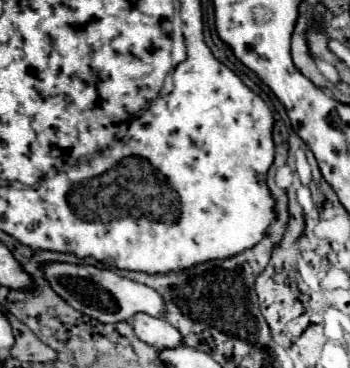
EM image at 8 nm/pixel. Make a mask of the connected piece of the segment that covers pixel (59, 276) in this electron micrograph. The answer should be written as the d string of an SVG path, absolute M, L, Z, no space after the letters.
M47 262L41 272L49 286L75 310L99 320L99 322L121 322L135 316L135 312L147 312L151 316L163 316L163 300L159 294L139 282L117 276L109 268L97 268L93 264L69 264L69 262Z

